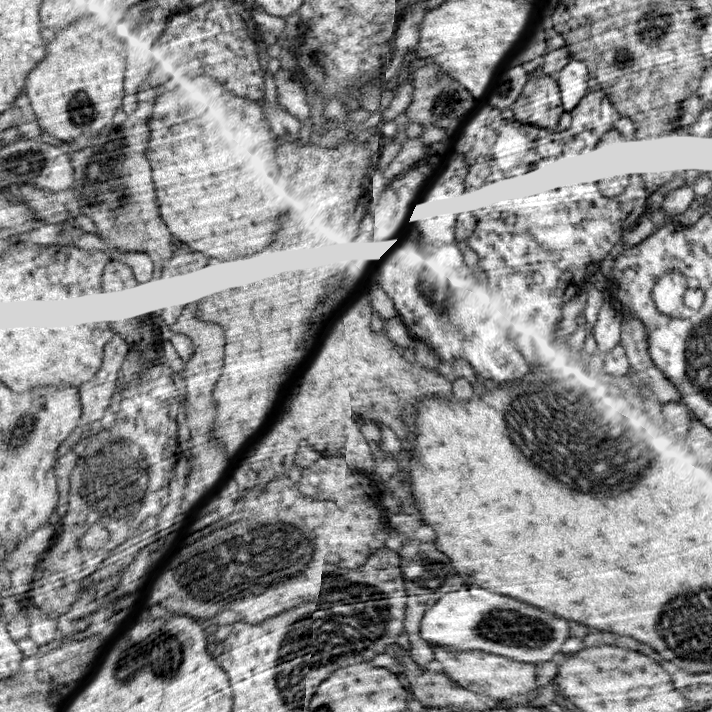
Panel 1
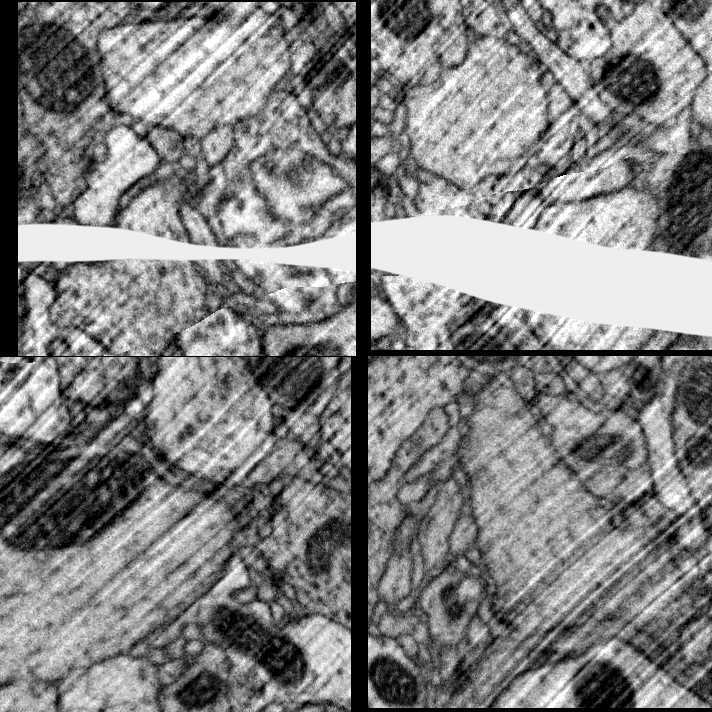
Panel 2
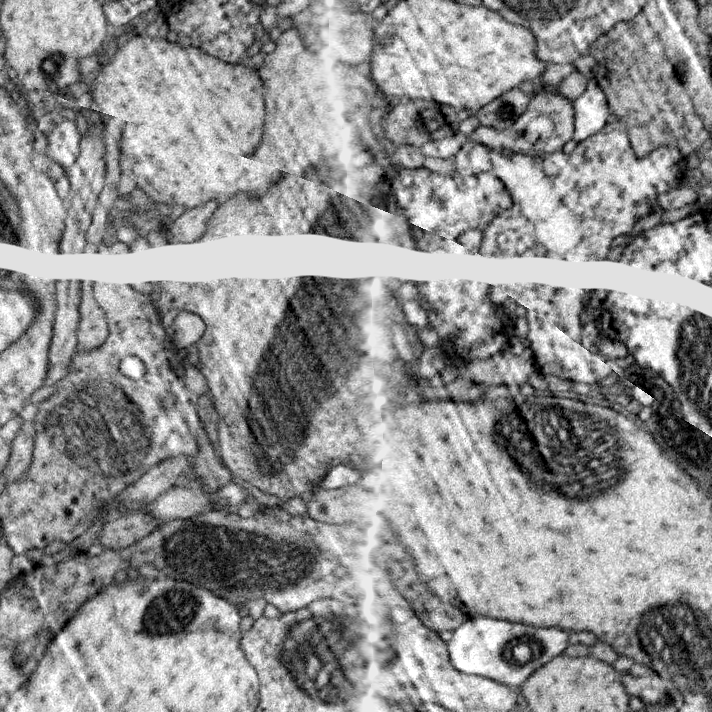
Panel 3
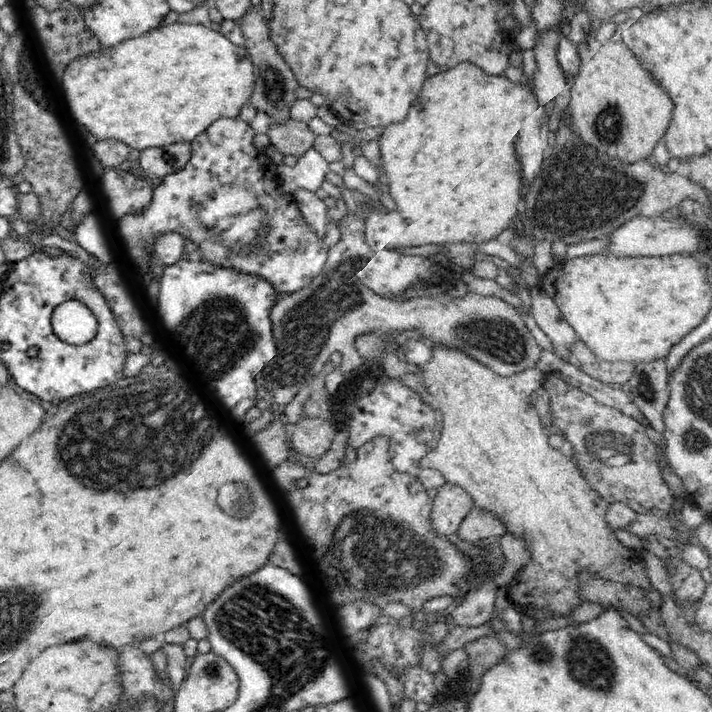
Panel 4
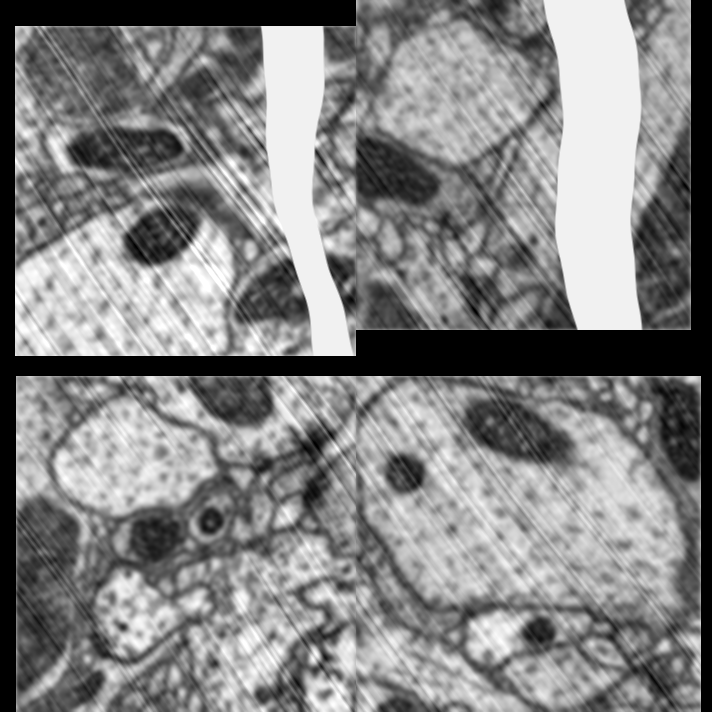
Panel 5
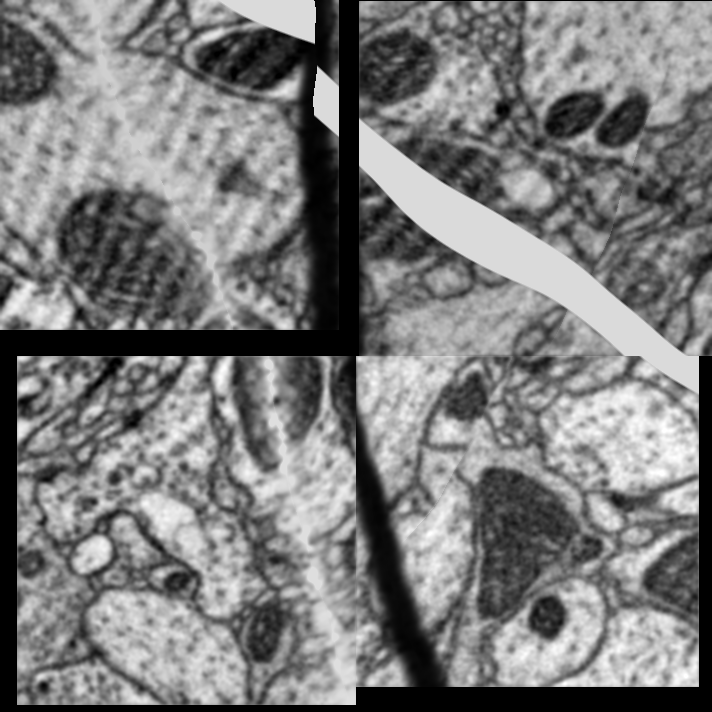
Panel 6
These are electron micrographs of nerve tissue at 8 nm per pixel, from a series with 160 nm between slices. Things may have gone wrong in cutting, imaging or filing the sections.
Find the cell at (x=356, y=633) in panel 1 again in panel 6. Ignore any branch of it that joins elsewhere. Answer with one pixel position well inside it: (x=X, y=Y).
(x=427, y=78)

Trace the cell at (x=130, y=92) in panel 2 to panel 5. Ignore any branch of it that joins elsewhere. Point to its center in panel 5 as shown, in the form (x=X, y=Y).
(x=126, y=457)

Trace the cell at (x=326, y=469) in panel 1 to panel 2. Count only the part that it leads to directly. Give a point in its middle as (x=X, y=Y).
(x=304, y=428)

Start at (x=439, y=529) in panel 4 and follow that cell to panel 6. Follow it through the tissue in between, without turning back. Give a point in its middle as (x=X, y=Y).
(x=446, y=280)

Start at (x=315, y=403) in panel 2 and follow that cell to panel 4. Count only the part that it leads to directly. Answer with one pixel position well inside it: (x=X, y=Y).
(x=331, y=308)

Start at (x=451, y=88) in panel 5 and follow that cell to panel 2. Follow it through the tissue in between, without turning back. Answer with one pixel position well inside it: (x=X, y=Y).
(x=488, y=117)

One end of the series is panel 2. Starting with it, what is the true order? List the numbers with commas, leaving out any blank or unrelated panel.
2, 4, 6, 1, 3, 5

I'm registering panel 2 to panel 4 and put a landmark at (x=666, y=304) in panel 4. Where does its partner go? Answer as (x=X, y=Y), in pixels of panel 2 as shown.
(x=649, y=237)

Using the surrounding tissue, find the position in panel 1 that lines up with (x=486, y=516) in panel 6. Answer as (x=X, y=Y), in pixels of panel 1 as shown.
(x=161, y=213)

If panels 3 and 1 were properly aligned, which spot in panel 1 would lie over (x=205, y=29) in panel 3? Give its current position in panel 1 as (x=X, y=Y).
(x=193, y=57)

